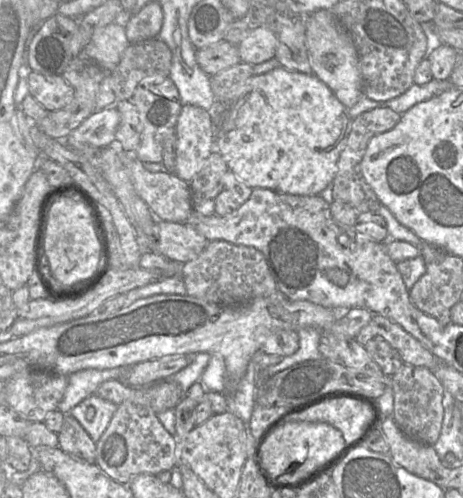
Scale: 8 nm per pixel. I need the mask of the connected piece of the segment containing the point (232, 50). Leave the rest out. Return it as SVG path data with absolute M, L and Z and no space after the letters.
M224 40L197 49L196 59L199 67L209 76L241 63L238 46Z

